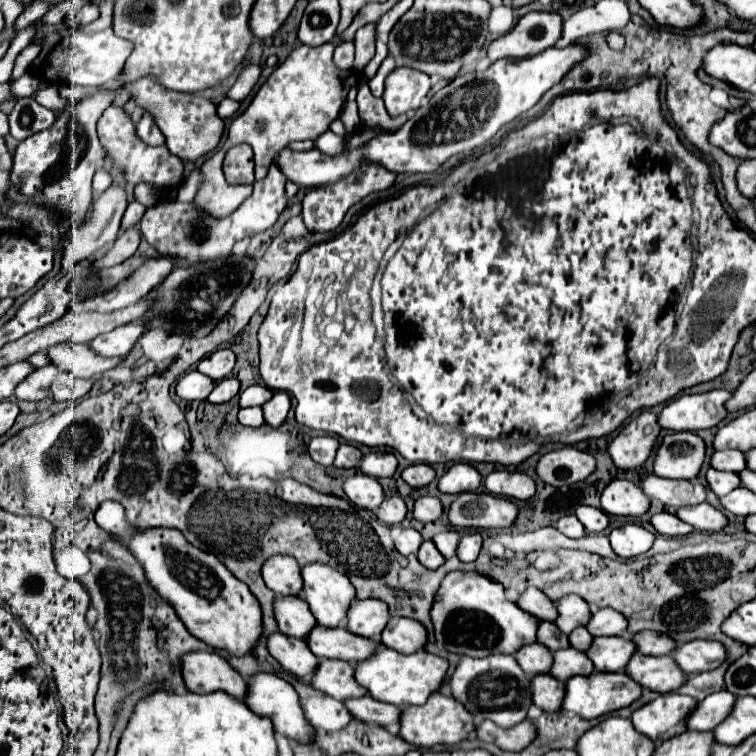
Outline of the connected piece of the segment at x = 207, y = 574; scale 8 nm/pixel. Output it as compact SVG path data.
M112 500L100 504L96 510L96 524L124 542L124 546L142 566L146 580L176 610L188 632L208 646L228 650L236 656L252 652L252 646L262 634L260 604L248 586L236 580L236 576L228 572L228 568L224 568L224 564L212 552L192 546L176 528L132 528L132 524L126 520L124 506Z

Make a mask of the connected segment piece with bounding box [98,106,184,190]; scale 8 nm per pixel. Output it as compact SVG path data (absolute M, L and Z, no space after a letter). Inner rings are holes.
M110 106L104 110L104 114L98 120L98 138L104 146L104 150L126 170L126 182L128 184L136 186L140 182L152 182L152 184L168 190L168 188L172 188L184 180L182 160L172 156L166 146L152 148L152 146L140 144L140 140L136 140L136 126L132 124L128 114L120 106Z

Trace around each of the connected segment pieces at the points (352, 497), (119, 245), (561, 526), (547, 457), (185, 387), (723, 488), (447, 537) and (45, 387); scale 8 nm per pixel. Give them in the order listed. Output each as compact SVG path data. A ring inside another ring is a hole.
M354 474L354 476L346 478L344 492L352 504L356 504L364 510L370 510L370 512L374 512L380 506L380 502L384 500L380 482L366 474Z
M132 226L132 228L126 228L124 232L120 232L114 248L102 258L104 266L114 266L114 264L120 264L126 258L130 258L138 248L140 238L142 238L142 232L140 232L138 226Z
M574 514L558 518L558 520L554 522L554 528L560 530L560 532L562 532L564 536L568 536L568 538L580 538L580 536L584 536L584 526L576 520Z
M562 446L546 452L538 460L536 474L550 486L568 486L584 480L594 468L594 456L580 452L574 446Z
M192 370L192 372L184 374L184 376L178 380L178 384L176 384L176 394L178 394L182 400L206 400L214 386L216 386L214 380L210 380L208 376L200 374L198 370Z
M708 468L706 480L708 480L708 484L710 484L710 488L716 496L724 496L732 488L740 486L740 480L734 472L720 472L720 470L714 470L714 468Z
M448 530L448 532L440 532L440 534L436 534L432 540L434 540L436 548L440 550L440 554L442 554L444 558L452 558L452 556L456 554L456 546L458 546L460 534L454 532L454 530Z
M48 364L44 368L36 368L32 374L28 374L22 384L16 386L16 398L18 400L28 400L28 402L38 402L38 400L44 400L48 398L50 394L50 384L52 380L56 378L58 370Z

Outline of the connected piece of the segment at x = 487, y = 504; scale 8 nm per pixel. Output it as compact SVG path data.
M464 492L448 510L452 526L460 528L506 528L512 526L518 514L518 506L506 498Z

